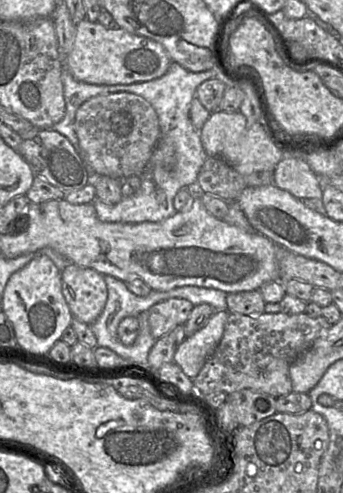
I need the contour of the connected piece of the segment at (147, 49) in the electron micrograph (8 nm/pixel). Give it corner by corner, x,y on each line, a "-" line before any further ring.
86,18
75,27
73,47
64,59
64,67
78,81
93,85
146,82
162,77
172,63
160,43
131,34
123,28
108,29
97,21
91,22

